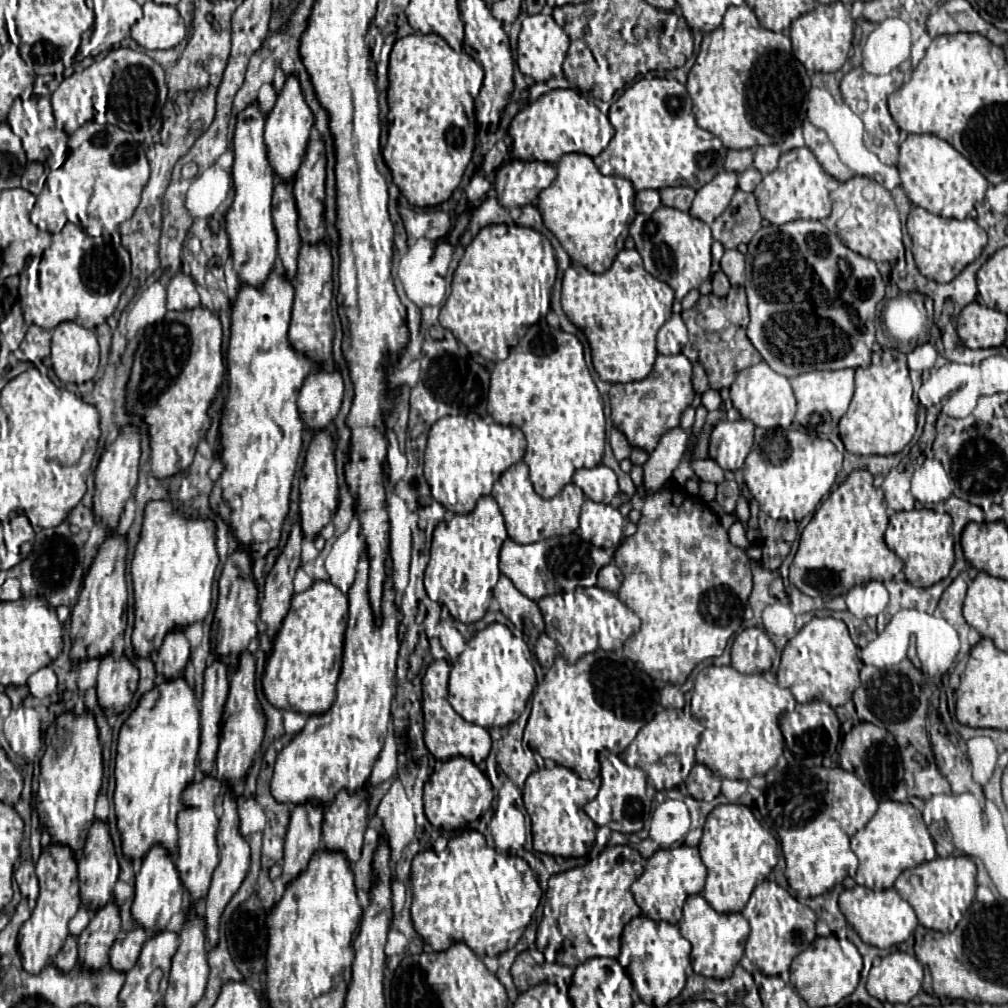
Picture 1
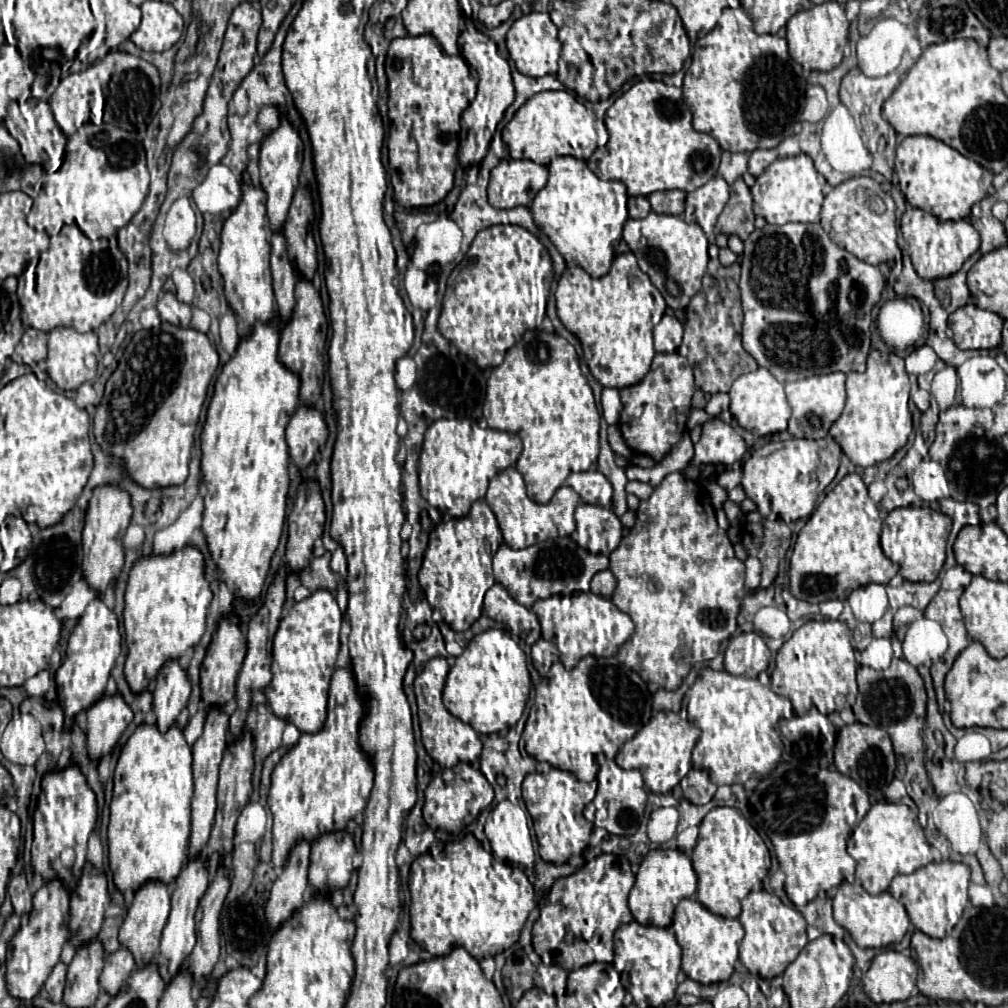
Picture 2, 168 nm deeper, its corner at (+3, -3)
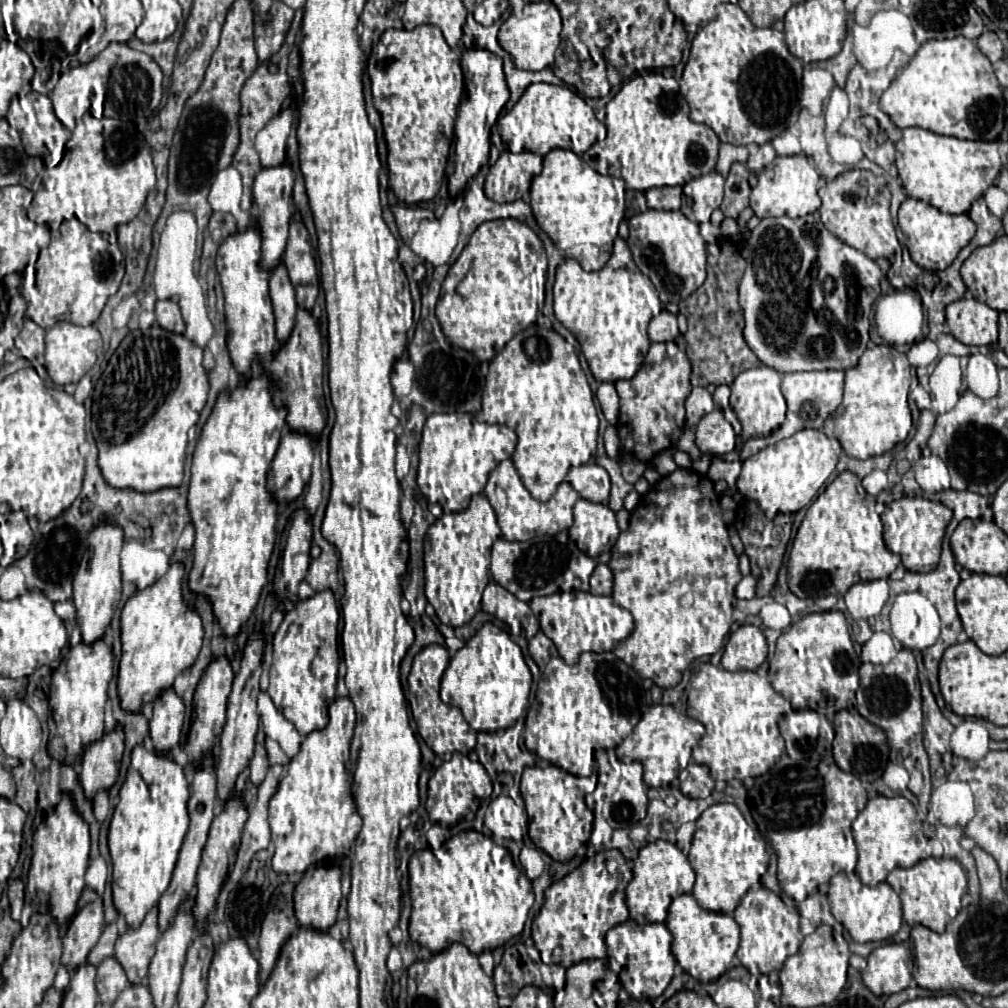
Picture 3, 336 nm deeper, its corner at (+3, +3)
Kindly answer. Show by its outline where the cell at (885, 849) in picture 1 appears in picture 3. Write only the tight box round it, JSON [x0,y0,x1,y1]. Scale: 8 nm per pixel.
[852,795,928,885]

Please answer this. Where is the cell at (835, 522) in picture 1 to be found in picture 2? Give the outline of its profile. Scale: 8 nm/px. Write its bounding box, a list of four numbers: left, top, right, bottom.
[790,475,900,603]

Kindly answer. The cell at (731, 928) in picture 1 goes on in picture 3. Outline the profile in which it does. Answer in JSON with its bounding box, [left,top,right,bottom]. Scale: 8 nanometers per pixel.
[666,893,740,983]

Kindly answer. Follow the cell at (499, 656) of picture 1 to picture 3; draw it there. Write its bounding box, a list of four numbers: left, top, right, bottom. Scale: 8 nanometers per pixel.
[440,623,532,731]

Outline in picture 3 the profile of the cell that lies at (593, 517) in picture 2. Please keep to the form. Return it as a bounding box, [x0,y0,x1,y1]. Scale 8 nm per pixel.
[570,499,620,557]

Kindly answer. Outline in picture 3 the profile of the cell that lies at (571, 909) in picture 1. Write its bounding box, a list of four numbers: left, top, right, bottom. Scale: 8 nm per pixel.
[532,849,632,967]

